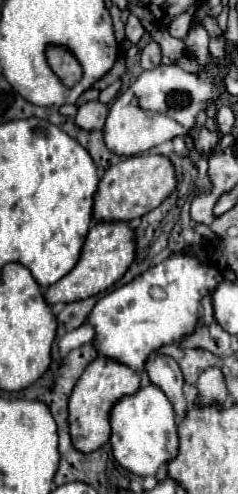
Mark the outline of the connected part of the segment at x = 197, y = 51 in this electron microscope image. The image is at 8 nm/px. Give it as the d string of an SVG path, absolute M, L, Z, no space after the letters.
M194 25L190 27L190 31L186 35L186 49L190 51L190 55L200 65L204 65L204 63L210 61L210 57L206 55L208 53L208 41L210 41L210 37L208 37L208 33L206 33L204 27L194 27Z

